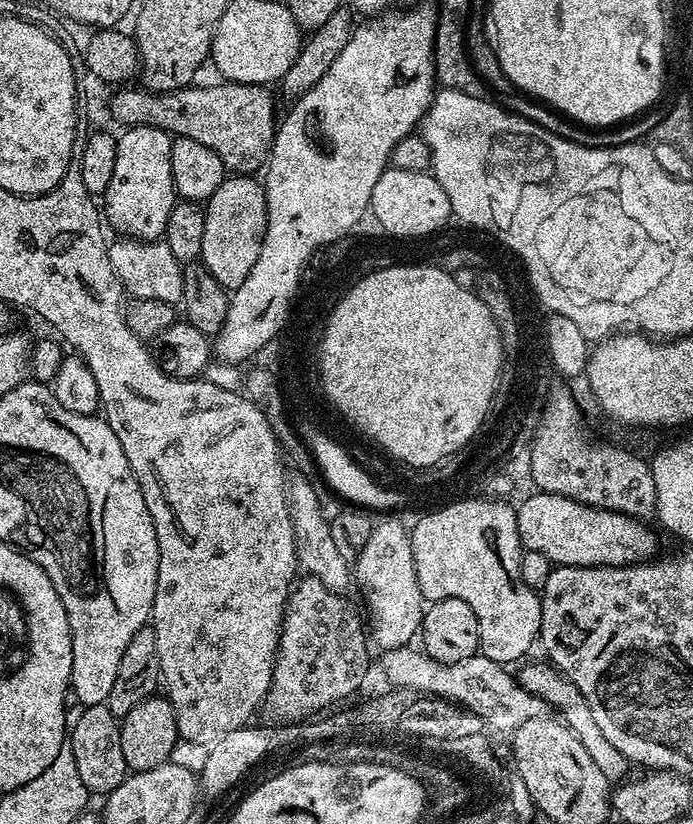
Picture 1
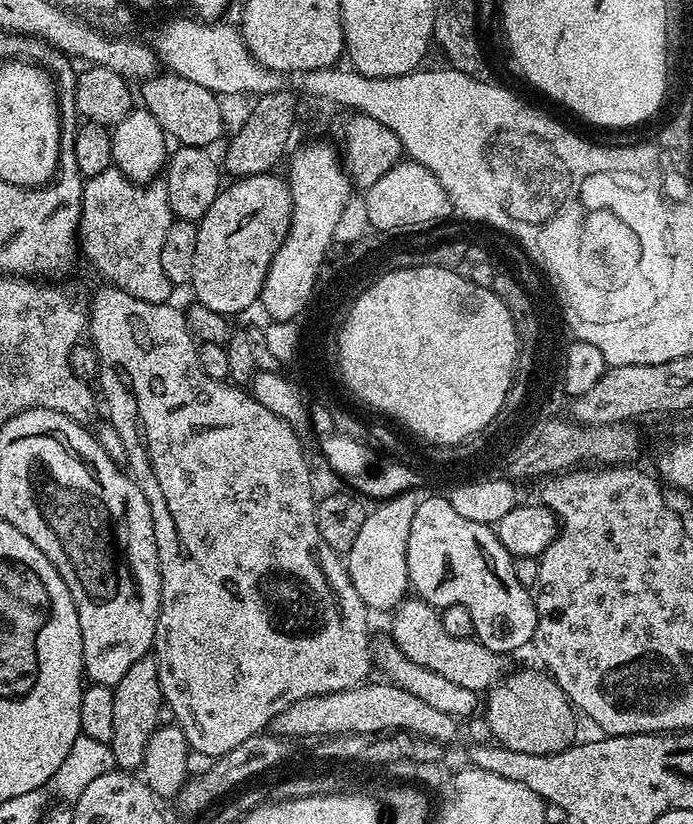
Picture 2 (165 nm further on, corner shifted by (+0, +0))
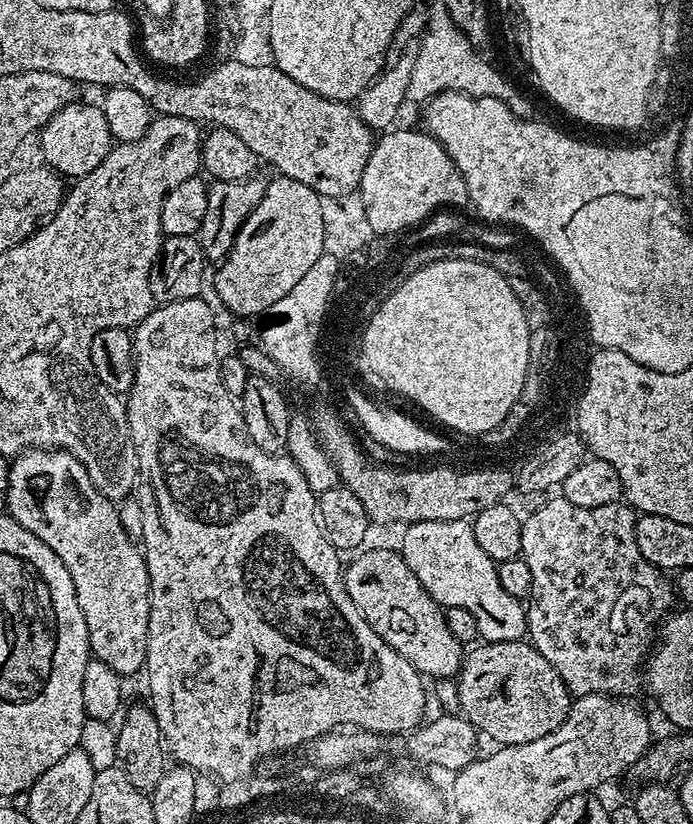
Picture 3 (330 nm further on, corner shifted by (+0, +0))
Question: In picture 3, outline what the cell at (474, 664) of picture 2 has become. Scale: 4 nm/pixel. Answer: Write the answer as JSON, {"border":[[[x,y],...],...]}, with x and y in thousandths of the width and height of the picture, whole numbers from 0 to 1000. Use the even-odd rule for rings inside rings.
{"border":[[[540,665],[524,670],[515,671],[504,687],[501,683],[496,709],[531,758],[609,820],[622,824],[657,822],[670,797],[670,784],[649,768],[641,739],[622,726],[576,669]]]}

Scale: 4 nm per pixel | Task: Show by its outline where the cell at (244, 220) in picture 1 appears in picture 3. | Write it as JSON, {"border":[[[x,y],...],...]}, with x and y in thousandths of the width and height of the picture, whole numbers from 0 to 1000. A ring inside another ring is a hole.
{"border":[[[400,212],[398,218],[387,218],[381,234],[378,235],[378,245],[372,245],[372,250],[367,250],[367,255],[361,260],[361,265],[355,265],[355,269],[349,269],[349,274],[343,279],[343,284],[338,289],[335,301],[329,306],[328,311],[322,316],[316,317],[315,324],[317,325],[312,330],[312,336],[304,336],[303,345],[312,348],[312,359],[336,379],[336,385],[341,386],[371,386],[369,383],[380,385],[388,380],[391,373],[398,367],[405,365],[413,357],[418,356],[431,341],[434,341],[442,328],[447,326],[447,323],[453,318],[457,318],[462,309],[468,308],[466,301],[466,242],[453,231],[447,231],[447,226],[436,226],[436,221],[424,221],[424,216],[413,216],[411,214]]]}

